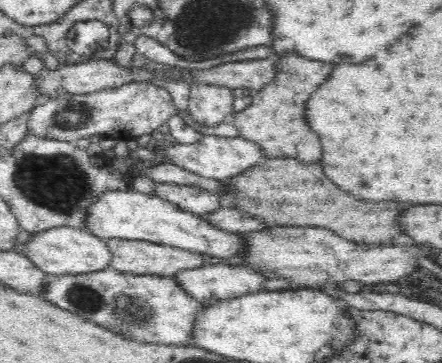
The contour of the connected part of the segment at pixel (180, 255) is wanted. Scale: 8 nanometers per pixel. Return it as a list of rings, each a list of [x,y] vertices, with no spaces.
[[[110,239],[105,243],[110,255],[108,266],[122,275],[172,277],[176,272],[190,270],[204,264],[200,253],[194,253],[183,248],[124,239]]]

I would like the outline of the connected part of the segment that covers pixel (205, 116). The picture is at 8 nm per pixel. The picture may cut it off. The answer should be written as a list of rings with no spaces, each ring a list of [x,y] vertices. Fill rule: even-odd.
[[[190,83],[190,95],[185,104],[194,120],[202,125],[216,126],[234,114],[235,94],[232,88],[220,84]]]

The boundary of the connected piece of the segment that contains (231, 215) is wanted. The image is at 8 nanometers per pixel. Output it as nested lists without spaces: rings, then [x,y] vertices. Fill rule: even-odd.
[[[221,206],[218,210],[214,210],[214,212],[199,215],[199,218],[204,220],[210,227],[235,235],[246,234],[252,232],[252,230],[265,228],[264,224],[260,224],[260,221],[253,220],[244,212],[226,206]]]

